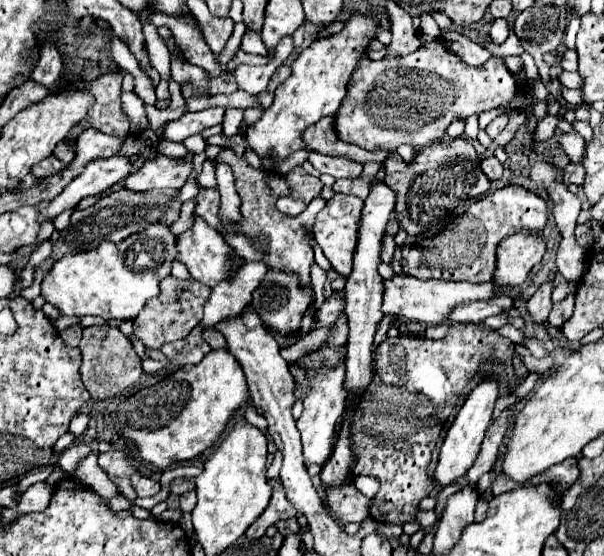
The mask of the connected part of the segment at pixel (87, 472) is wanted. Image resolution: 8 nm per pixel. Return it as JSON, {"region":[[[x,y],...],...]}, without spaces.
{"region":[[[89,453],[87,457],[83,457],[77,465],[77,469],[71,473],[73,479],[77,477],[81,485],[85,487],[91,487],[93,491],[99,491],[101,497],[113,497],[113,495],[119,495],[117,493],[117,487],[113,487],[113,483],[109,483],[109,477],[101,473],[101,467],[97,465],[97,455],[95,453]]]}

